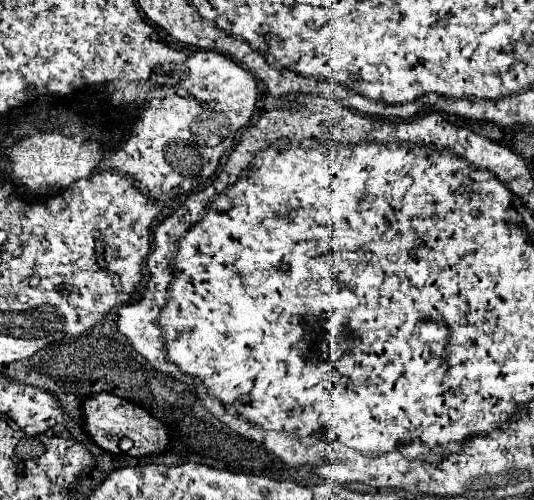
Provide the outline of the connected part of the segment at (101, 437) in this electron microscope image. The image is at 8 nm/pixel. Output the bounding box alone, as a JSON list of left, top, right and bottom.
[80,392,168,456]

